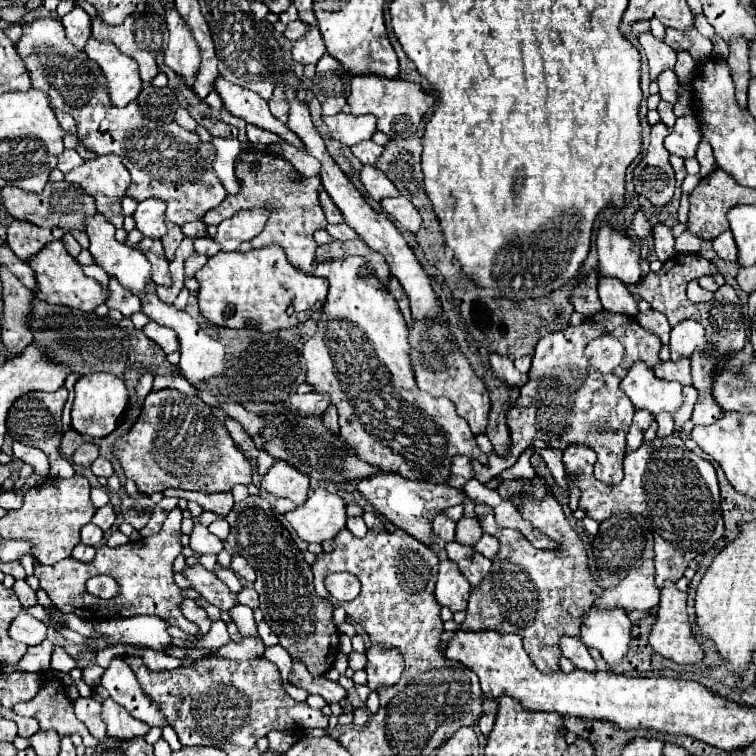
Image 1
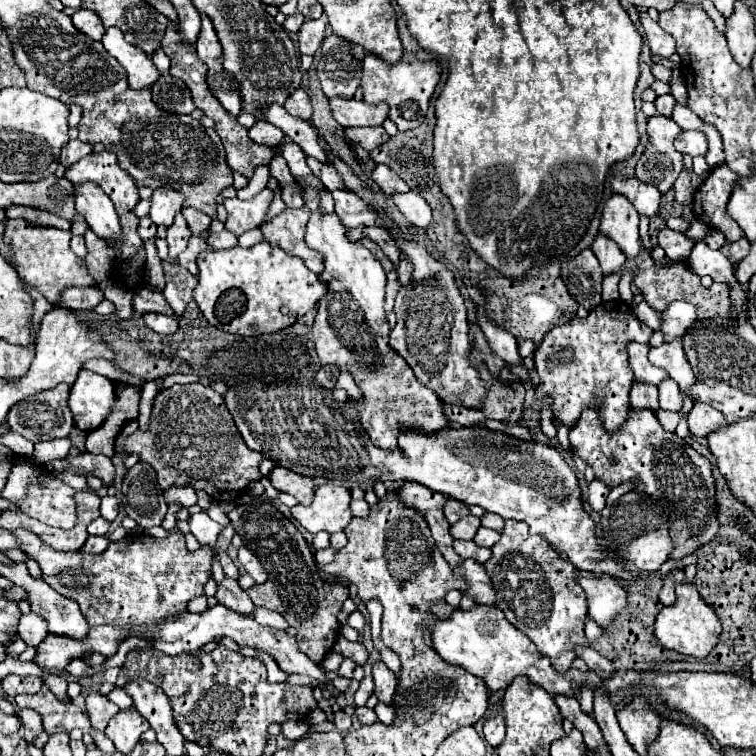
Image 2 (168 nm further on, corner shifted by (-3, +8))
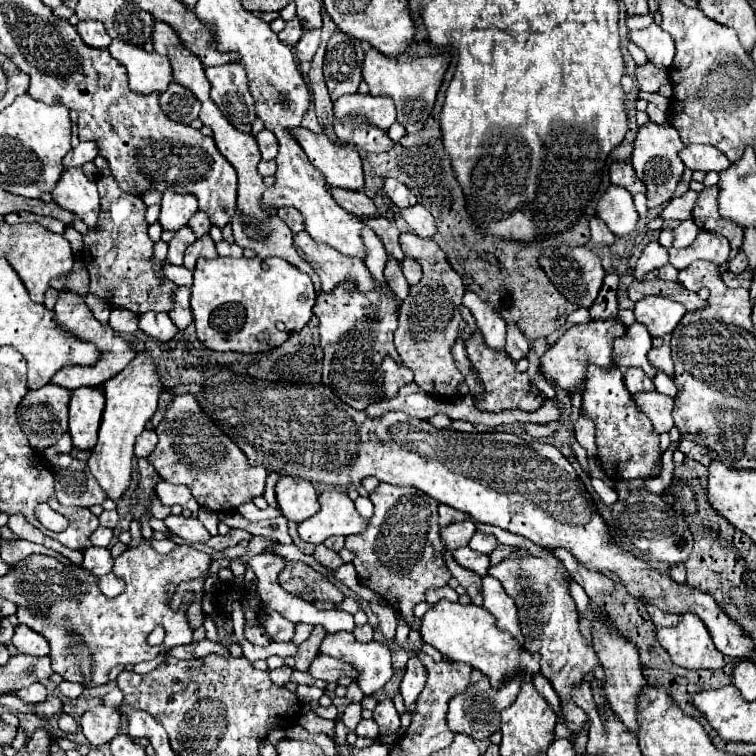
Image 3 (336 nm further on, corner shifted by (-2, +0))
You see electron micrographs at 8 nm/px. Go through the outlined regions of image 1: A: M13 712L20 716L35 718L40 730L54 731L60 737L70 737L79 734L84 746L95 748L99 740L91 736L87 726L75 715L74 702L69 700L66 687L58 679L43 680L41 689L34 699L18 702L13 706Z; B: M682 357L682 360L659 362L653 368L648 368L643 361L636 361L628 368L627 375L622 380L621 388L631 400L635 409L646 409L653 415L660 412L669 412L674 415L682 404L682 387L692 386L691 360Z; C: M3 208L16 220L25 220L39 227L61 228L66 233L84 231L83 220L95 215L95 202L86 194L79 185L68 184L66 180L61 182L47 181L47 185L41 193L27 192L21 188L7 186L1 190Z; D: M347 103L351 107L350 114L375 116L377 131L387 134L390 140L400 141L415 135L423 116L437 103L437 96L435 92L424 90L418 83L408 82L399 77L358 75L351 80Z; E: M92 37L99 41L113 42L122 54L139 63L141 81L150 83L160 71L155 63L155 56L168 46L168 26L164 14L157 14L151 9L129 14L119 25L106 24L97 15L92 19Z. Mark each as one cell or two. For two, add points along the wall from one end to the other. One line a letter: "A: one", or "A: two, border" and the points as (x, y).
A: one
B: two, border (652, 369), (652, 372), (660, 379), (673, 380), (682, 386)
C: one
D: one
E: one

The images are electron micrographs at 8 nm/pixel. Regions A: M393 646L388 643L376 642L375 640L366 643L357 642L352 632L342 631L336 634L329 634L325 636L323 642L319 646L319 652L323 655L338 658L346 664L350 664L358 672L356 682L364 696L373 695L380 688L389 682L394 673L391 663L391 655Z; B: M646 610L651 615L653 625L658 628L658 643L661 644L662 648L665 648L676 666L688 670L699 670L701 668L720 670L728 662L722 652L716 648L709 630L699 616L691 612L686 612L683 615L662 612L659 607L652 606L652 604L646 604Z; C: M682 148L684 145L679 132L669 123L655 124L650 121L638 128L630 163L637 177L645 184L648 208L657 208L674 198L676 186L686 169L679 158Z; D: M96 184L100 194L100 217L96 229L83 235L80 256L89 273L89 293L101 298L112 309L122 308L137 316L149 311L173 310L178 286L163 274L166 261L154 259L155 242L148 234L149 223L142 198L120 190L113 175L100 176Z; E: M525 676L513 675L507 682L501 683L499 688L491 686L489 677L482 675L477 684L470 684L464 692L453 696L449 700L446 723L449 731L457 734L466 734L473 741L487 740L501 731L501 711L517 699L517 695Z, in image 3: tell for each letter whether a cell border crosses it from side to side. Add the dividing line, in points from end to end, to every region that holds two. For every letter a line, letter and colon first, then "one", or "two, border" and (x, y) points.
A: one
B: two, border (680, 615), (678, 622), (674, 626), (662, 626), (658, 629)
C: one
D: one
E: one

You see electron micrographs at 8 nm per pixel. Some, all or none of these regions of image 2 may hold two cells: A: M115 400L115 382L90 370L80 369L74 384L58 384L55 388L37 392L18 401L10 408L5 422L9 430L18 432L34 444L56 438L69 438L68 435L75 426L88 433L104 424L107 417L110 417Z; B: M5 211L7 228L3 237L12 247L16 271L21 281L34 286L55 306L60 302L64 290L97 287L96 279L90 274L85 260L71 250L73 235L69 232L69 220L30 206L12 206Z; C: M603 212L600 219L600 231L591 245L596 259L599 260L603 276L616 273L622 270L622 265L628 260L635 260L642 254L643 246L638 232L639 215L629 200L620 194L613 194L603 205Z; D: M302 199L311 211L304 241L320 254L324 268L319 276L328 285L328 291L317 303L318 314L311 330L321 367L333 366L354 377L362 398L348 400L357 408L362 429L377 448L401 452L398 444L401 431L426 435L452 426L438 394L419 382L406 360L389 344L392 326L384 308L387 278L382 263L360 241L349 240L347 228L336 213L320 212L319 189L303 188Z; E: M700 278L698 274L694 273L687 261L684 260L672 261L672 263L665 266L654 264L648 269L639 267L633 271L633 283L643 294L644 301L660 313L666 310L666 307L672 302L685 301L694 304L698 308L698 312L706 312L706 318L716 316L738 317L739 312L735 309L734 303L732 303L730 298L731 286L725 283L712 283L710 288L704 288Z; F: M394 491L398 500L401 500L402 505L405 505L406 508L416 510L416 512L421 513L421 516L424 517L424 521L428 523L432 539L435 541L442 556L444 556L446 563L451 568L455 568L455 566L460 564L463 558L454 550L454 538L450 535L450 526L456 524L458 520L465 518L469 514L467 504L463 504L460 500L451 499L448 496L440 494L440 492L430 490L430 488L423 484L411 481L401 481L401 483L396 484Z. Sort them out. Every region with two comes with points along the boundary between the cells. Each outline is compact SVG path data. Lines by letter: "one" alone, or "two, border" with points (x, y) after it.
A: two, border (71, 385), (67, 406), (72, 414), (74, 426)
B: two, border (7, 220), (20, 218), (32, 225), (50, 226), (68, 231)
C: two, border (599, 234), (602, 233), (609, 238), (627, 259)
D: one
E: one
F: two, border (450, 499), (444, 504), (442, 510), (444, 517), (451, 524)

